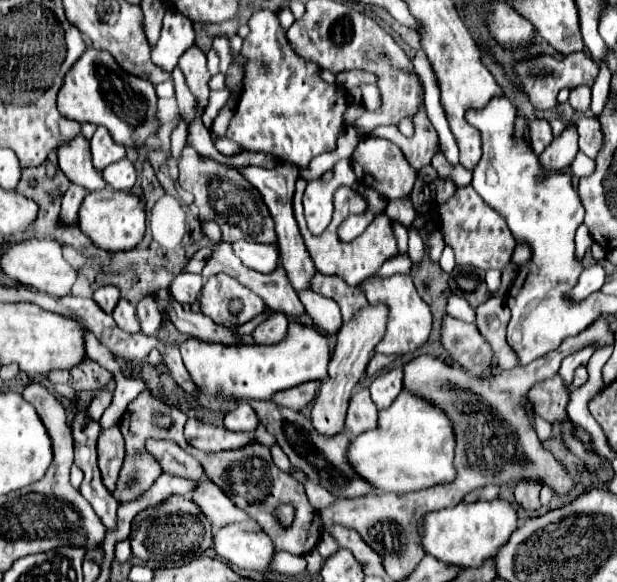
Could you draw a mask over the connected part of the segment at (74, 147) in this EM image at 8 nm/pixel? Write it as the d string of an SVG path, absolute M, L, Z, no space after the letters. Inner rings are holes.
M83 135L75 137L71 143L59 147L59 169L69 177L71 183L85 187L87 191L105 189L105 179L99 171L95 171L91 163L91 151L89 143Z

